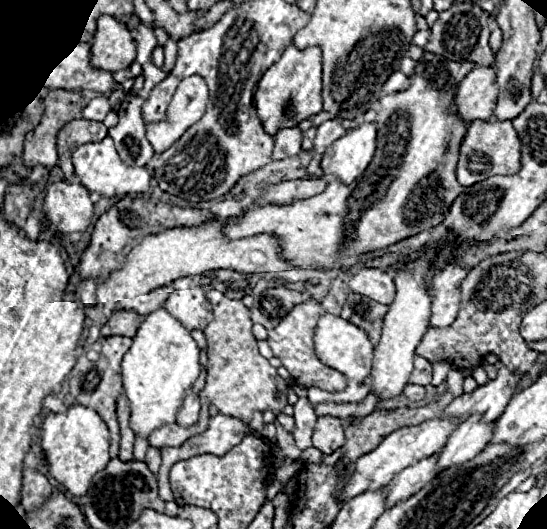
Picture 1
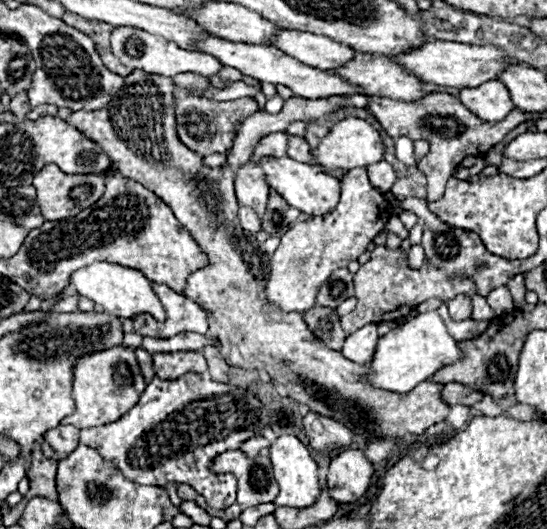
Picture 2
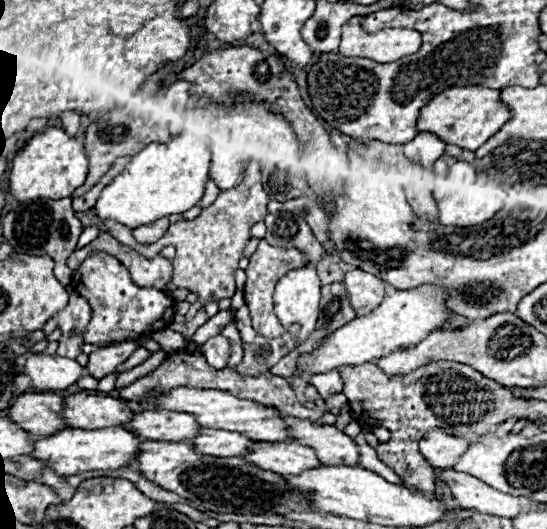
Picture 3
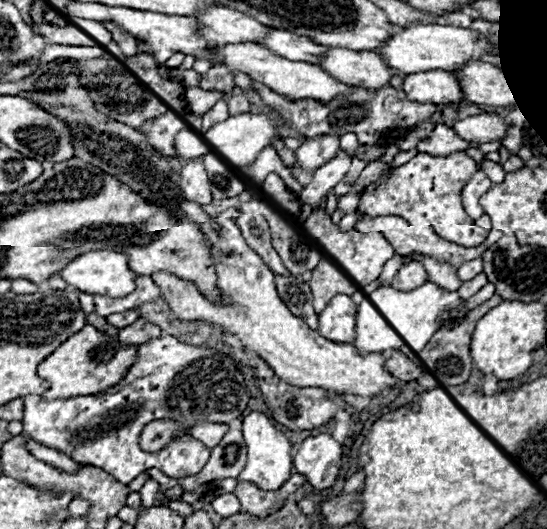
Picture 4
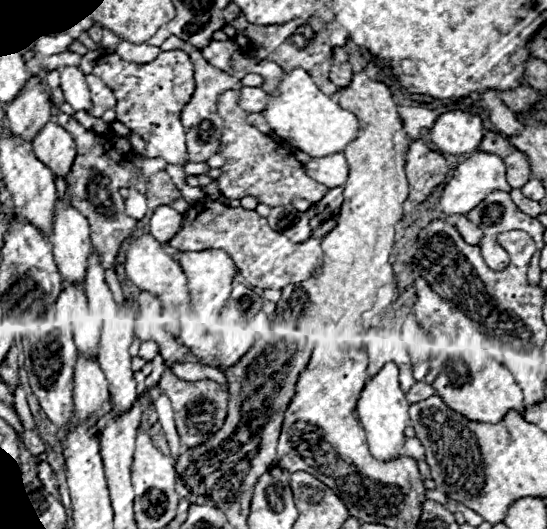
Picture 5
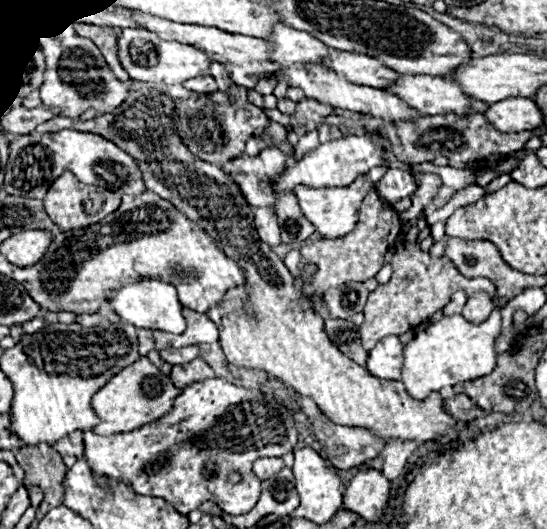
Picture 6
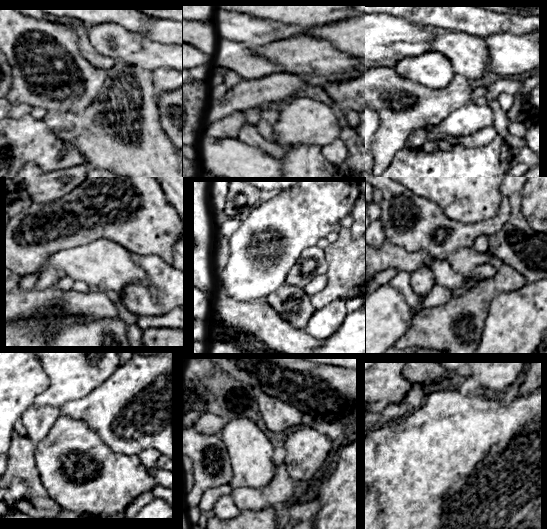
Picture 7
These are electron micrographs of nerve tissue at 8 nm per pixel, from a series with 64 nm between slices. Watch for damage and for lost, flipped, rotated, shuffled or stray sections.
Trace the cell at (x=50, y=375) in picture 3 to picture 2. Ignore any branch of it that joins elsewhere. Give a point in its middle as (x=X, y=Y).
(x=534, y=146)

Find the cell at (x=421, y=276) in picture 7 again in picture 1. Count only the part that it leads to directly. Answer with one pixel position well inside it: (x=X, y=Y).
(x=187, y=414)

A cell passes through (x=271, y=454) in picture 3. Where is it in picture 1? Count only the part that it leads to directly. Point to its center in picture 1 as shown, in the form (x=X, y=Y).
(x=472, y=435)

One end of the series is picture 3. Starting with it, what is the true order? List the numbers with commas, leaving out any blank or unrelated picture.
3, 1, 4, 6, 5, 2, 7

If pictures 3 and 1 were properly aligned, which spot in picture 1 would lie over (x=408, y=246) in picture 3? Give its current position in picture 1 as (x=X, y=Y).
(x=341, y=226)

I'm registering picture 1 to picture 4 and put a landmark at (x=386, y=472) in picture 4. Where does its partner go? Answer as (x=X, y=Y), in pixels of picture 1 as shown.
(x=23, y=249)

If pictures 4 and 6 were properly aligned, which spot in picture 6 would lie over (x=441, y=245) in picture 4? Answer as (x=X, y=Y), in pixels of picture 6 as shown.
(x=509, y=273)

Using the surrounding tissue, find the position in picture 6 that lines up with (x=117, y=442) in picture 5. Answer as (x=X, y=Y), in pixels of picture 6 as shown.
(x=217, y=45)

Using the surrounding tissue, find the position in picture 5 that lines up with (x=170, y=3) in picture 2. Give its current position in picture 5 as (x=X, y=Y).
(x=99, y=484)

